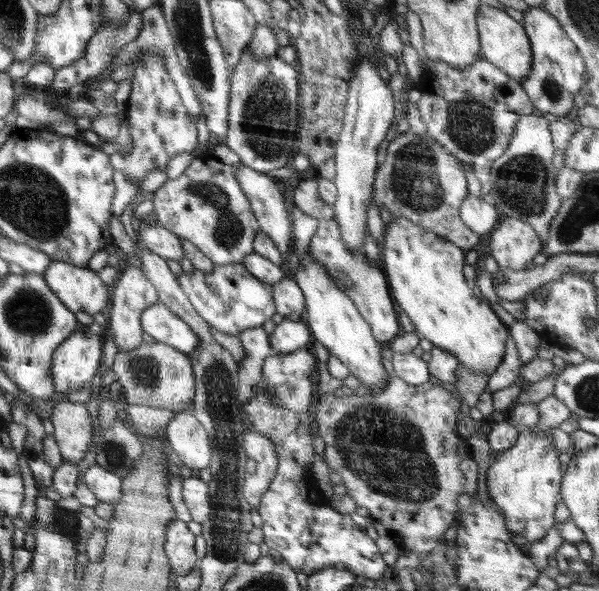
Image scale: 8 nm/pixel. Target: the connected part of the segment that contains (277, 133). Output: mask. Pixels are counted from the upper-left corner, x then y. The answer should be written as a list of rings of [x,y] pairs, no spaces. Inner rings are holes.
[[[250,47],[242,51],[238,64],[232,68],[230,77],[230,100],[228,103],[228,132],[223,141],[231,151],[239,155],[241,164],[259,173],[268,174],[285,168],[285,165],[296,152],[300,127],[299,97],[300,78],[297,66],[286,63],[279,56],[264,60],[254,58]]]

